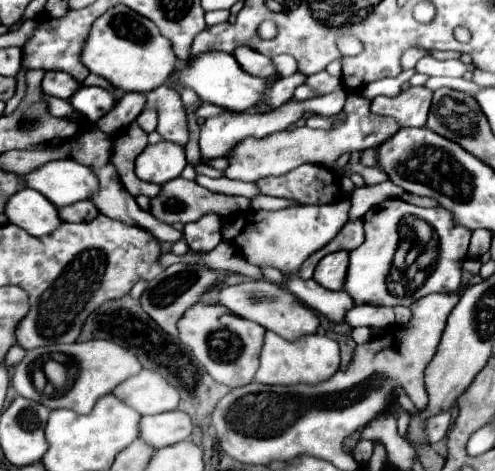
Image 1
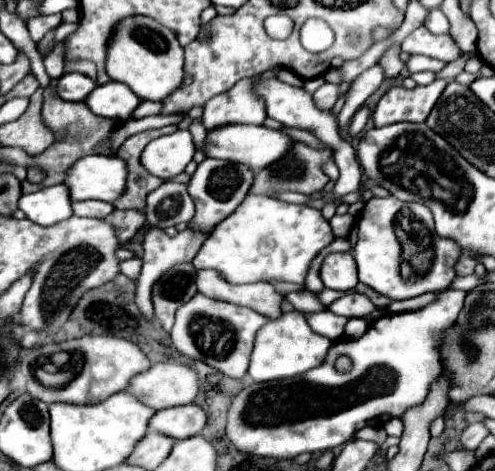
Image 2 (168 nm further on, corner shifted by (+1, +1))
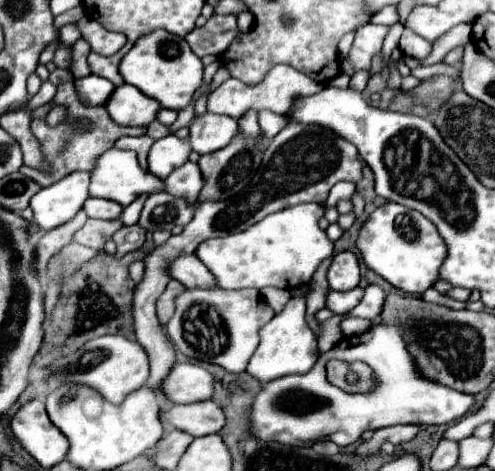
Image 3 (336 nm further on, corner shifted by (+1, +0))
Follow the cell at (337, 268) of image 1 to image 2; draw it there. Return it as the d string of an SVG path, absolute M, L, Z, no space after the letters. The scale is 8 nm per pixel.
M331 253L321 265L321 281L327 289L349 291L357 285L357 265L351 253Z

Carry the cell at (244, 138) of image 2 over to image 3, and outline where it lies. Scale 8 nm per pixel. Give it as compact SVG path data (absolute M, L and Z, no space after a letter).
M205 112L191 120L189 130L191 130L189 134L191 148L199 154L209 154L219 148L225 148L239 128L235 118Z

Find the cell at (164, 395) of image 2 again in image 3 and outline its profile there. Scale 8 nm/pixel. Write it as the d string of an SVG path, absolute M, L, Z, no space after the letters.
M191 362L175 364L161 386L171 404L191 404L209 400L213 394L213 376Z

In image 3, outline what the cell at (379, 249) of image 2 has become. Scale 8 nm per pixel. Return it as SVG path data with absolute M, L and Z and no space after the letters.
M395 202L379 206L369 216L359 232L357 248L361 250L363 260L371 270L375 270L379 276L407 294L423 294L427 288L431 288L433 282L439 278L439 266L447 256L447 246L439 236L435 224L423 214Z

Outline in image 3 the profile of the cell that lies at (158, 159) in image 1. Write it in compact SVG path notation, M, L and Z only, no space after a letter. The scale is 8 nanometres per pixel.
M175 134L157 140L149 152L149 170L165 180L175 168L189 160L191 146L189 140L181 140Z

